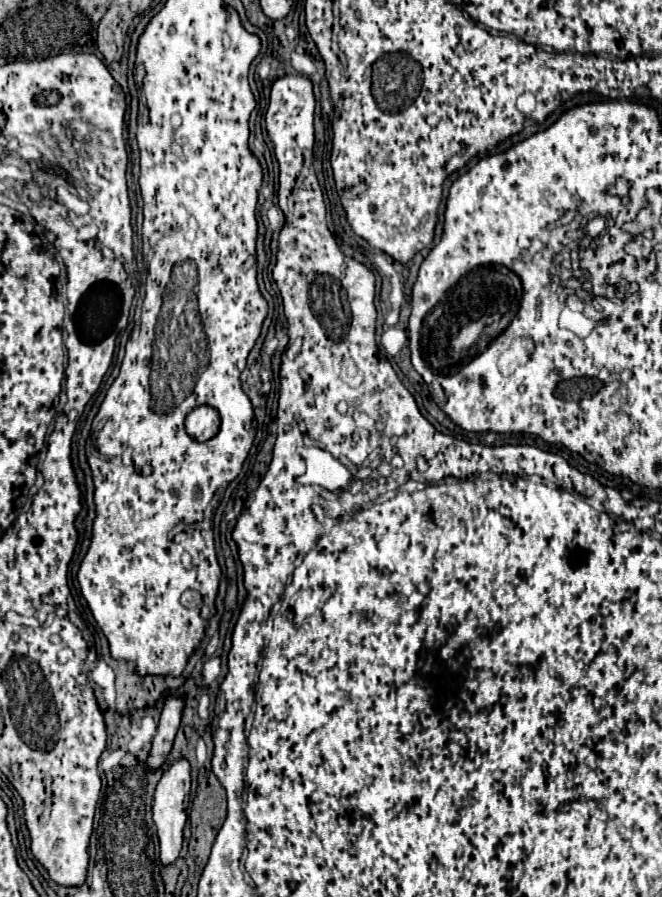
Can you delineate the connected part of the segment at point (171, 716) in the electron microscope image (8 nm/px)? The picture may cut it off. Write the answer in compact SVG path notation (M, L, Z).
M166 697L164 711L162 711L162 717L160 717L160 723L158 723L158 729L156 729L156 735L152 741L152 749L150 749L150 755L146 759L146 765L150 771L156 771L166 763L166 755L170 753L176 731L180 727L182 705L184 703L180 699Z

